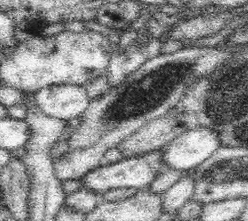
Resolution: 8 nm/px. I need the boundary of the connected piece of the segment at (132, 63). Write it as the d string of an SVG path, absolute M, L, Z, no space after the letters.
M151 38L145 49L128 47L121 54L113 52L108 66L107 89L110 90L119 85L123 79L134 73L146 59L157 56L160 53L160 47L162 47L162 42L158 38Z

